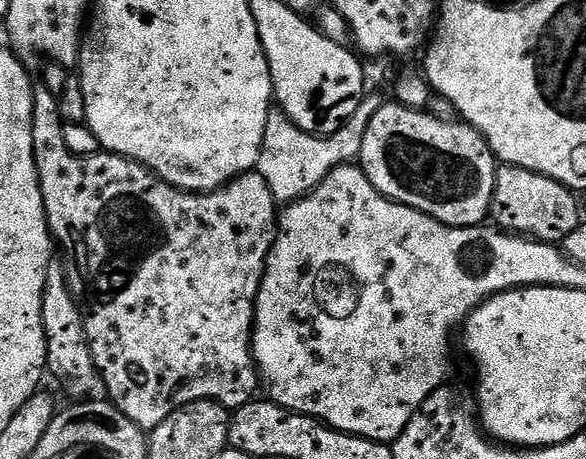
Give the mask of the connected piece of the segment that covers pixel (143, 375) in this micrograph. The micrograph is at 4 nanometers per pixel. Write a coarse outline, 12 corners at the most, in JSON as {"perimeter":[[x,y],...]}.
{"perimeter":[[34,88],[46,225],[101,386],[149,433],[260,391],[279,208],[74,155]]}

